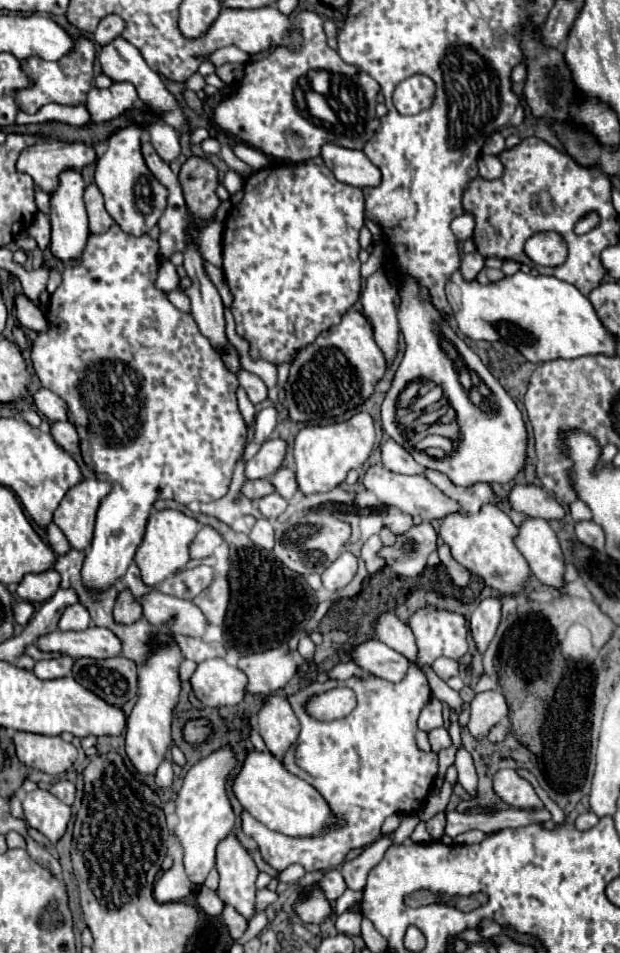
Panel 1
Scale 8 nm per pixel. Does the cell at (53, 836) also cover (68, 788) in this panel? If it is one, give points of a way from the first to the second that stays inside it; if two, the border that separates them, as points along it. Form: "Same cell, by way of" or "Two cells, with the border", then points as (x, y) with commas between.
Two cells, with the border (49, 789), (49, 791), (54, 796), (56, 796), (56, 798), (59, 798), (62, 802), (64, 802), (64, 804), (71, 805)

